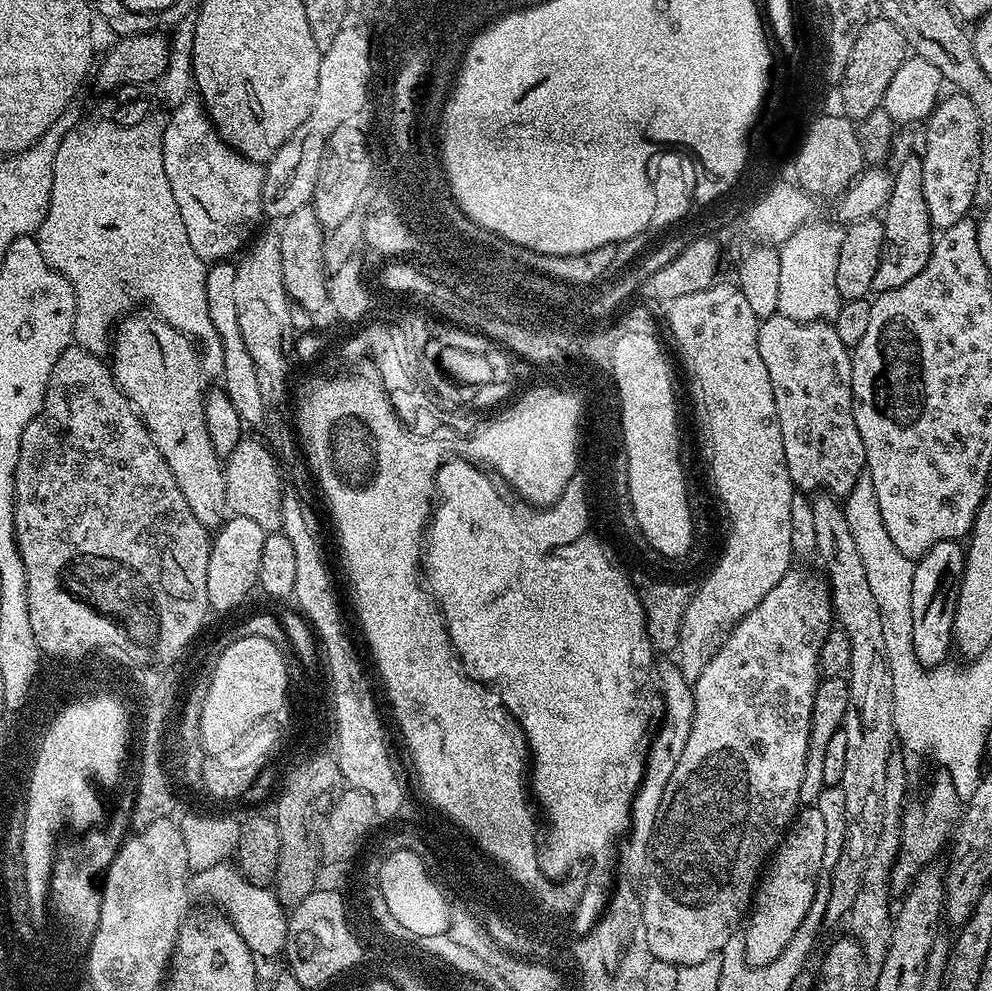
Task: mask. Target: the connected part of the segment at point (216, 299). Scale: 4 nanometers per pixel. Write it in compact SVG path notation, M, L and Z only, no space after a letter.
M227 262L213 263L208 268L206 302L210 306L210 320L214 322L214 330L218 330L224 351L222 390L230 398L230 402L234 402L234 410L238 410L240 419L245 425L263 425L264 403L258 387L258 372L254 370L254 360L250 356L250 350L246 350L246 342L242 342L242 330L238 330L238 309L234 303L234 276L232 267Z

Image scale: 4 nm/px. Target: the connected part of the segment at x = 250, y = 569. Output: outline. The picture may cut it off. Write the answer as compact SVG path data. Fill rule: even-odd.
M233 515L225 519L211 537L210 566L206 570L206 594L208 606L213 613L228 612L236 608L257 587L259 562L266 533L262 526L249 518Z

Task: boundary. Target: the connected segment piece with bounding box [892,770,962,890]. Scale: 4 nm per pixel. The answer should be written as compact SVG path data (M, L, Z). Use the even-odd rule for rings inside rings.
M936 770L932 781L928 784L928 793L921 800L907 805L902 817L902 831L900 833L900 849L896 865L892 871L892 886L896 890L907 889L916 879L916 875L929 867L932 860L940 851L949 847L962 815L962 802L958 798L958 790L954 790L954 782L950 774L943 770Z

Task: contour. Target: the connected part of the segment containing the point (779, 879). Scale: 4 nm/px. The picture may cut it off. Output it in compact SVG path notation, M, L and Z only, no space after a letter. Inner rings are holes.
M815 806L803 807L777 845L754 894L746 924L746 940L742 943L744 958L753 967L768 965L778 958L802 924L816 893L816 878L821 870L825 842L826 826L822 812Z

